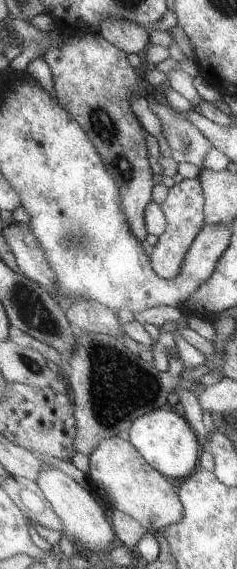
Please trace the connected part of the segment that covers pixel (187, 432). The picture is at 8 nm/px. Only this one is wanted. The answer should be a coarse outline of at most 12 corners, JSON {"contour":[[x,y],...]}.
{"contour":[[176,412],[137,417],[131,445],[164,476],[189,477],[199,441]]}

